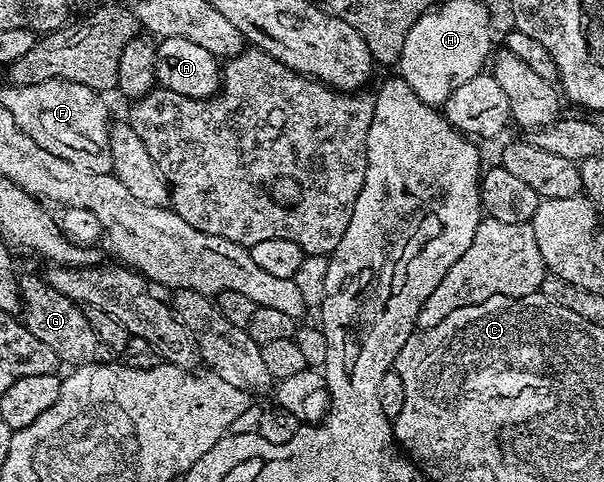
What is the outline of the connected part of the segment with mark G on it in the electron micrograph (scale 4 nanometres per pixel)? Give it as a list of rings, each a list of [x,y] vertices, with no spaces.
[[[22,274],[18,283],[18,291],[22,293],[21,317],[26,327],[40,340],[40,344],[48,344],[52,352],[56,352],[59,363],[67,367],[83,366],[84,364],[96,364],[97,362],[109,362],[112,353],[108,344],[96,334],[89,322],[87,311],[79,303],[72,301],[68,296],[56,292],[45,277],[34,274]]]

